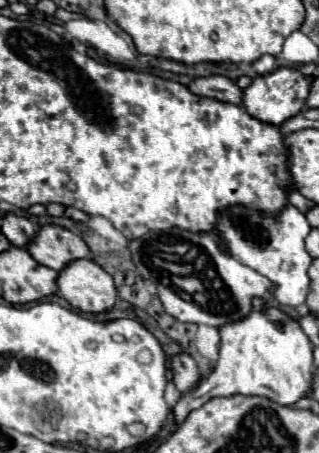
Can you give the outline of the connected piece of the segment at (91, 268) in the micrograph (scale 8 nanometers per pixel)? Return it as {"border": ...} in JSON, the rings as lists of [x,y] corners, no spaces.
{"border":[[[76,260],[66,266],[58,276],[58,292],[86,314],[108,312],[118,300],[114,280],[92,260]]]}

